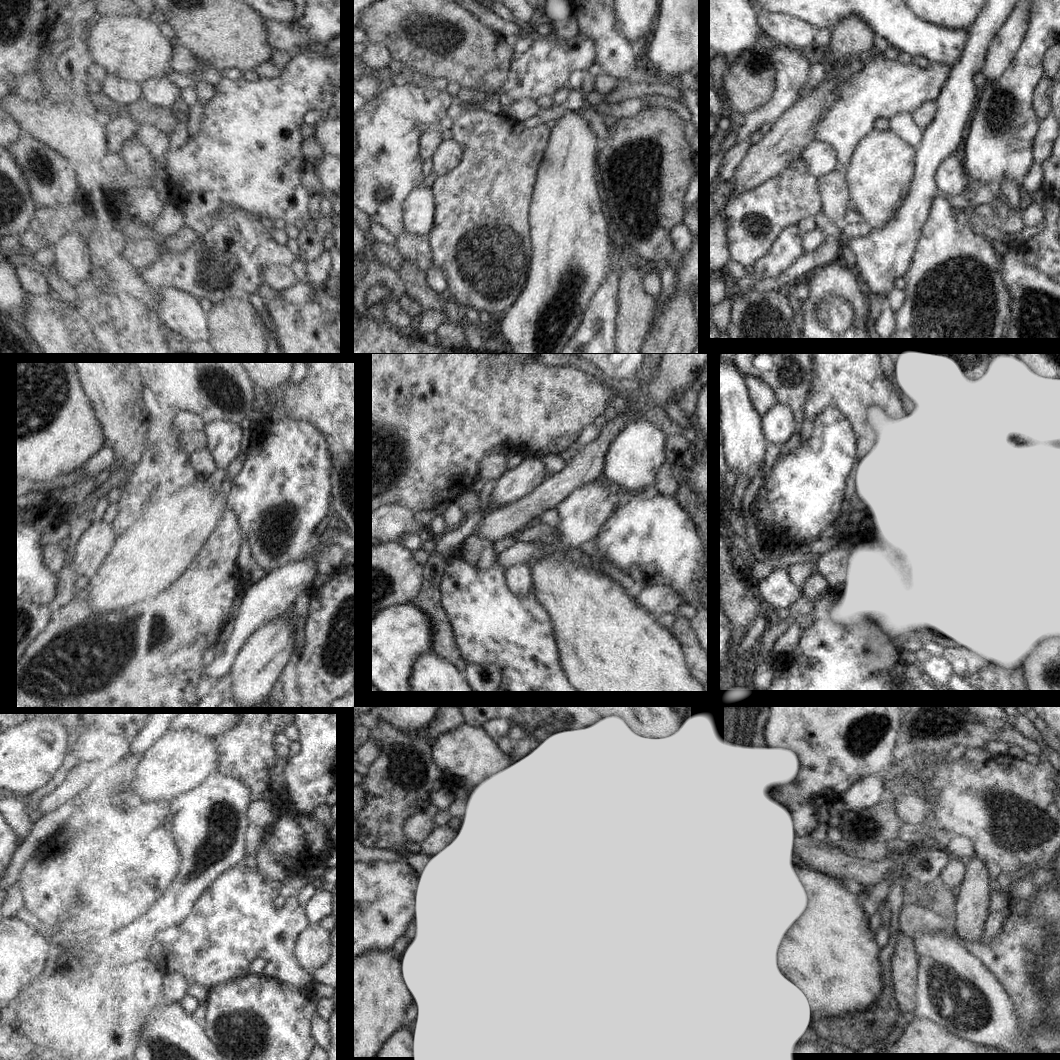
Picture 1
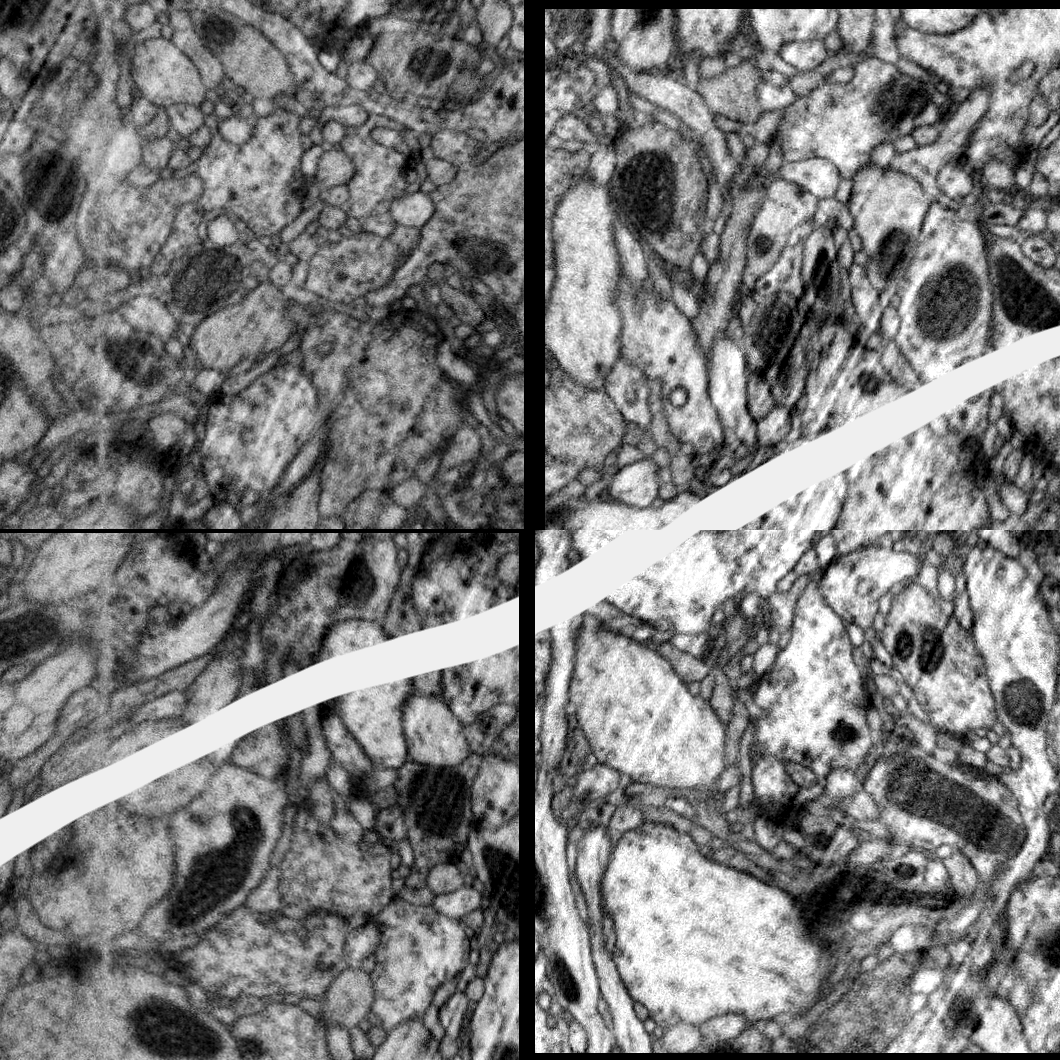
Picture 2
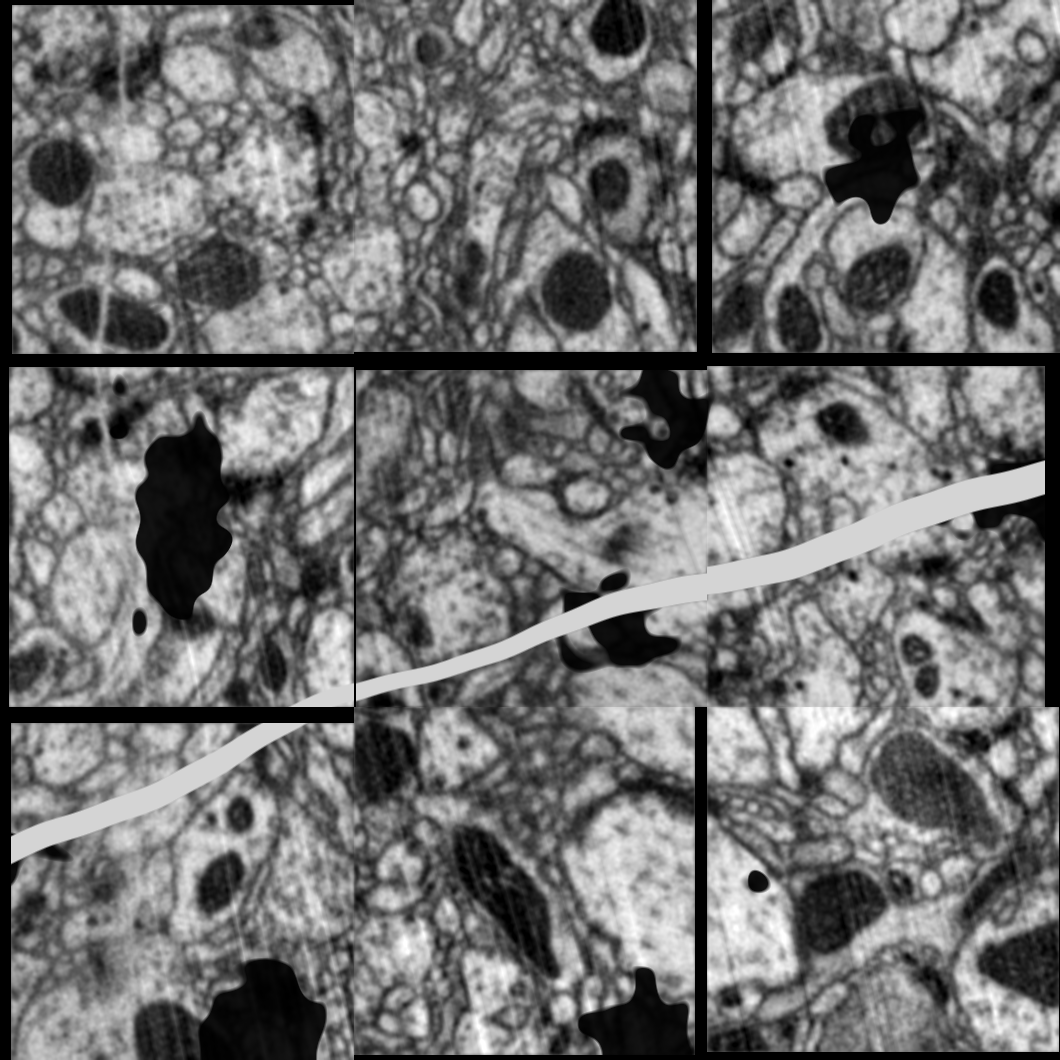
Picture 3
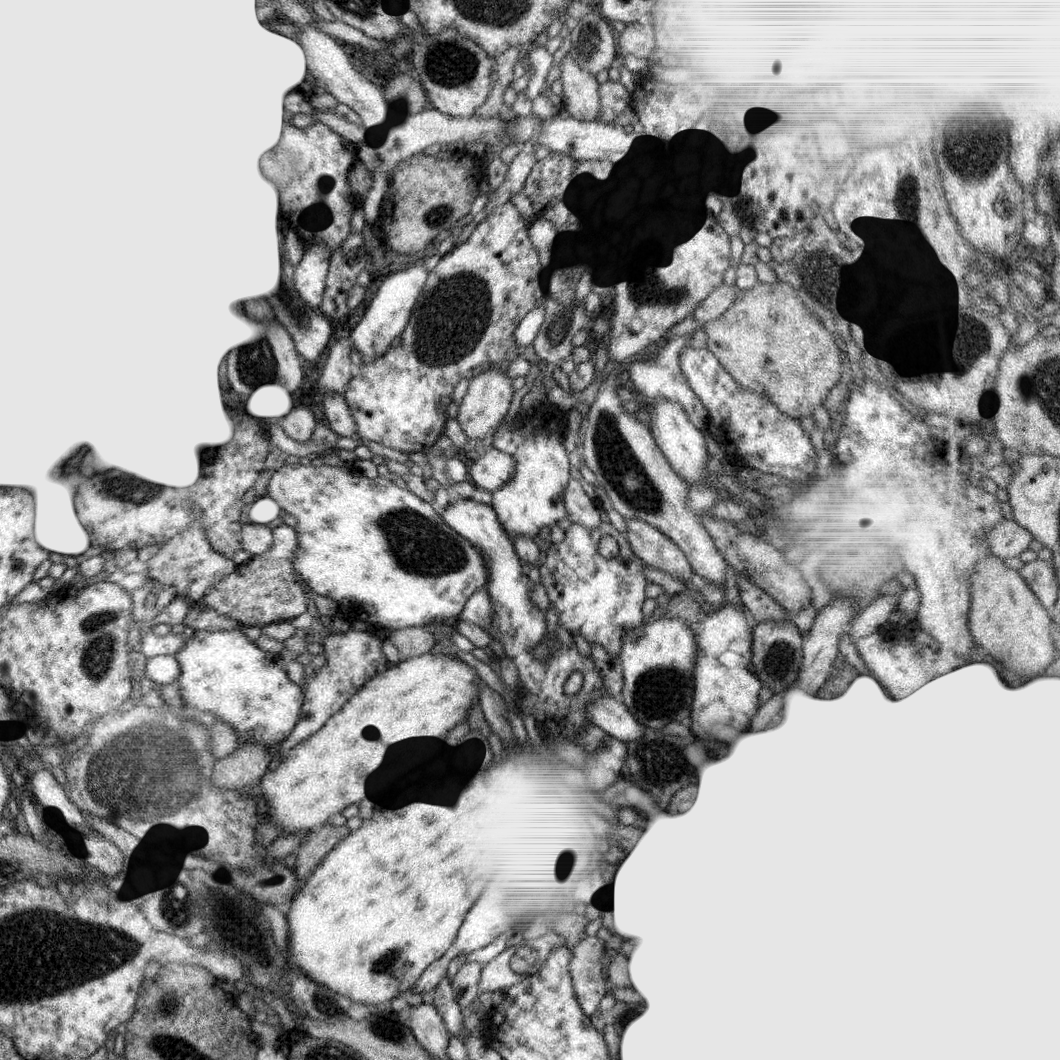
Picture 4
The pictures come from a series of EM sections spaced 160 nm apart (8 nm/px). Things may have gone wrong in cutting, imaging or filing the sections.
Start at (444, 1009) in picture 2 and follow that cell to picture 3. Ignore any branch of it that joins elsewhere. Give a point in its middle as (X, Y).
(416, 1017)

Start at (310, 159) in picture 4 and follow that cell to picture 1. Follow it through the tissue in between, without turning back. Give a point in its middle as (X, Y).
(887, 87)

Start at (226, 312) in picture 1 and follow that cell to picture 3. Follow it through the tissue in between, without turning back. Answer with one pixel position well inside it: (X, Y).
(281, 326)

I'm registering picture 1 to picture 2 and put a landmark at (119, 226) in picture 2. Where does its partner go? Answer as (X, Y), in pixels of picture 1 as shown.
(117, 205)

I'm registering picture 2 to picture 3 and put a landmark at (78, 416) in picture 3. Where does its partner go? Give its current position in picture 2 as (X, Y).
(78, 437)

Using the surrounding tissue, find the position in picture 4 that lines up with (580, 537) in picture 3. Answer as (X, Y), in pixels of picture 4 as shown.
(472, 542)

